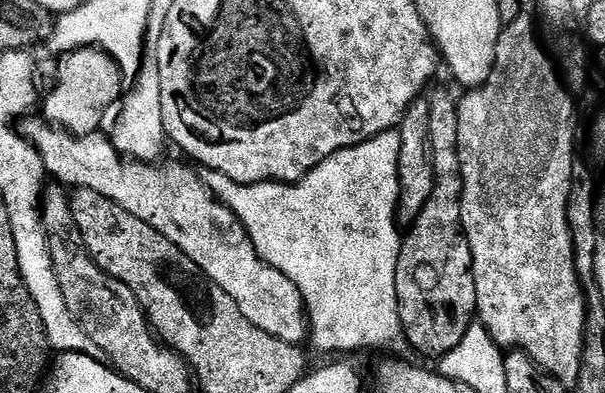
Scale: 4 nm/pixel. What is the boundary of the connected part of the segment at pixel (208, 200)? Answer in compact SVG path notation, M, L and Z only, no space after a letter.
M27 116L21 122L20 132L38 150L47 174L55 182L96 191L136 215L136 219L148 223L148 227L160 231L164 239L180 247L180 251L200 267L205 277L226 292L252 327L268 331L272 339L284 339L284 343L297 346L311 336L308 310L296 283L262 260L242 220L215 197L205 180L189 169L189 164L132 161L114 150L109 136L75 137L47 123L41 116L34 116Z

